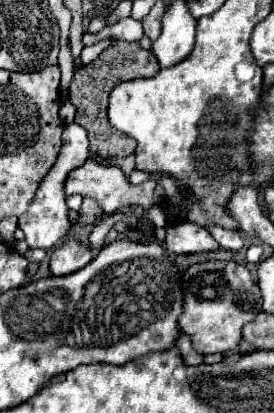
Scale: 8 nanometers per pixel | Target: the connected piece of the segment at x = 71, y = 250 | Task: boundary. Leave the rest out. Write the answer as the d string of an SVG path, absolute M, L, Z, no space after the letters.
M65 239L63 247L51 251L51 273L53 275L69 275L77 269L85 267L93 259L93 251L89 245L83 245L75 239Z

